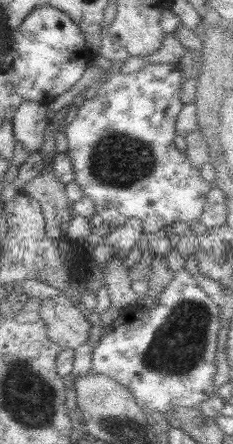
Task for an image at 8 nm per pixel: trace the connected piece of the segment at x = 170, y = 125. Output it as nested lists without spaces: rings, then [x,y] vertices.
[[[148,64],[141,70],[138,70],[138,72],[132,72],[132,74],[116,72],[106,82],[99,85],[96,96],[86,99],[82,106],[79,106],[66,122],[64,127],[66,140],[68,140],[68,150],[66,153],[70,157],[75,172],[74,181],[80,187],[83,196],[87,196],[95,204],[96,214],[100,215],[104,219],[104,222],[111,224],[112,229],[122,226],[131,218],[138,218],[144,225],[143,230],[145,230],[145,234],[154,234],[158,230],[163,230],[167,225],[178,221],[185,223],[198,222],[202,212],[204,212],[206,195],[210,194],[213,186],[208,183],[208,178],[203,174],[202,170],[194,168],[190,164],[185,151],[179,148],[176,150],[177,146],[174,146],[174,136],[176,136],[174,124],[176,124],[177,116],[184,105],[179,99],[182,80],[181,70],[175,64]]]

